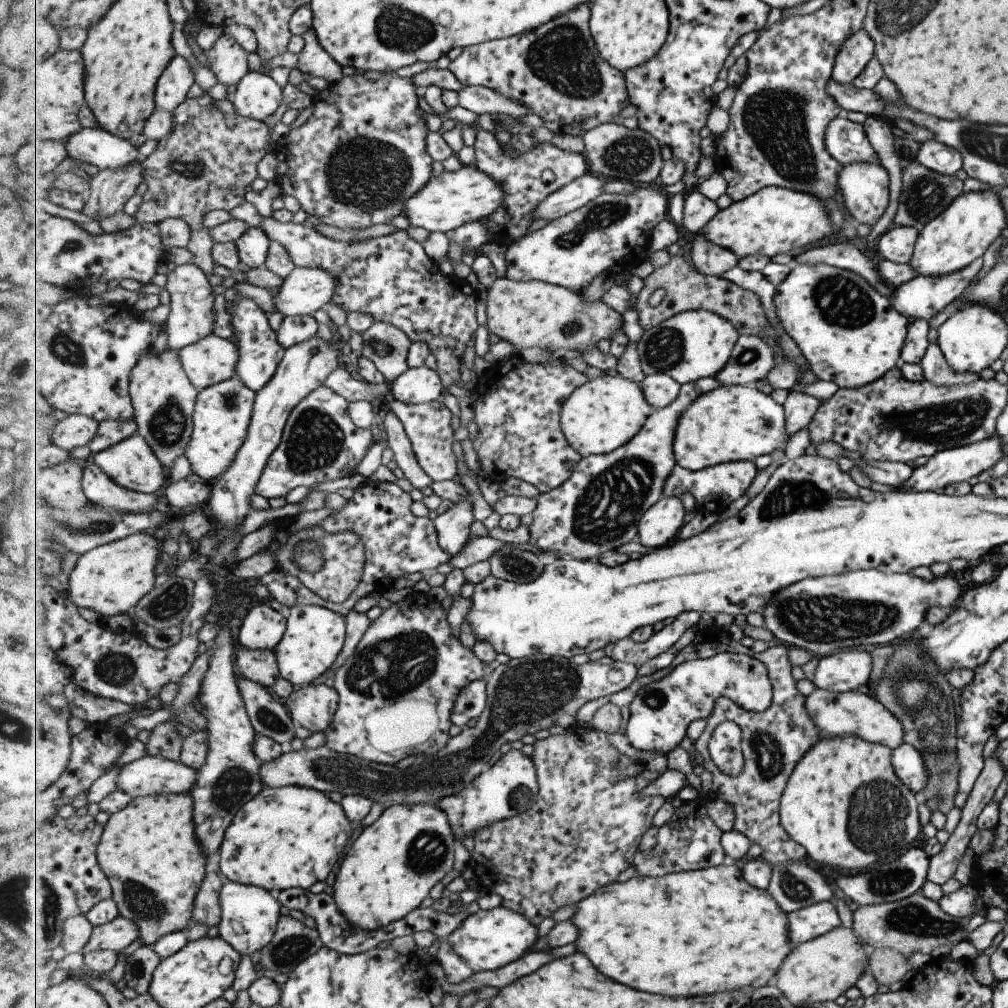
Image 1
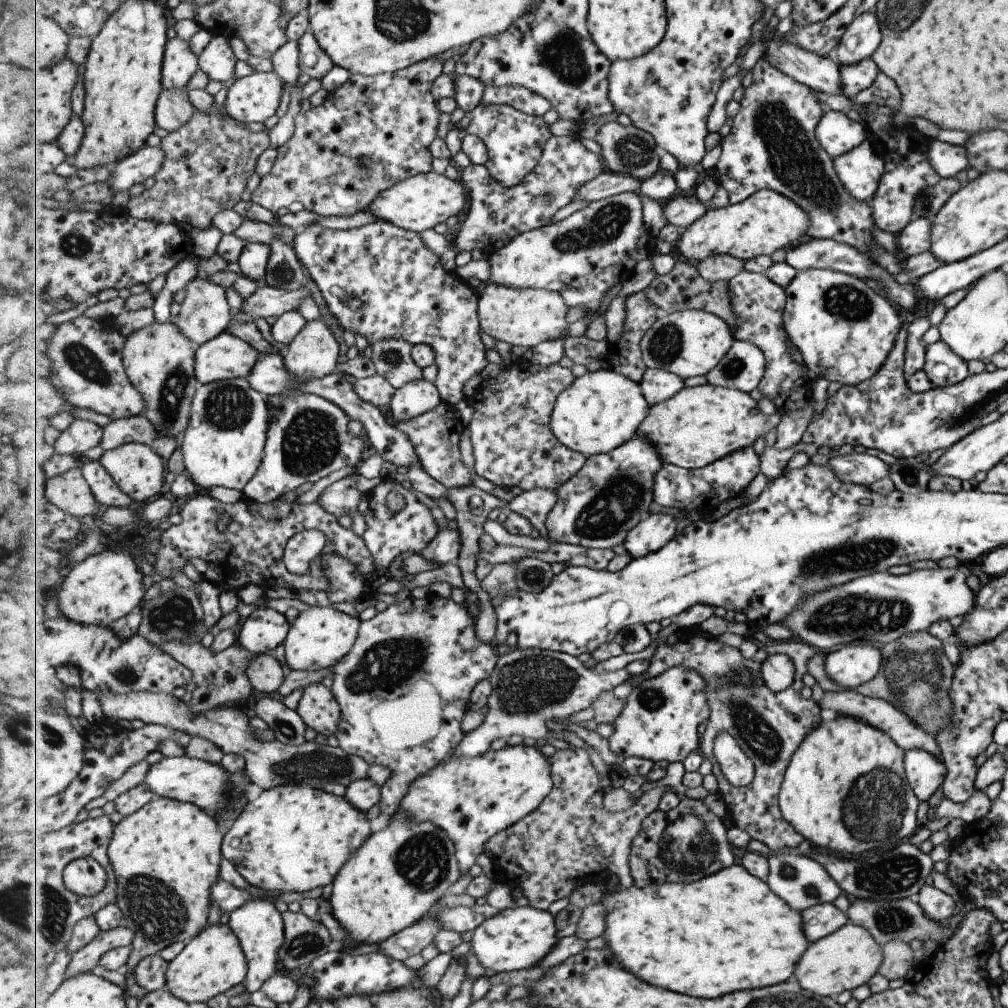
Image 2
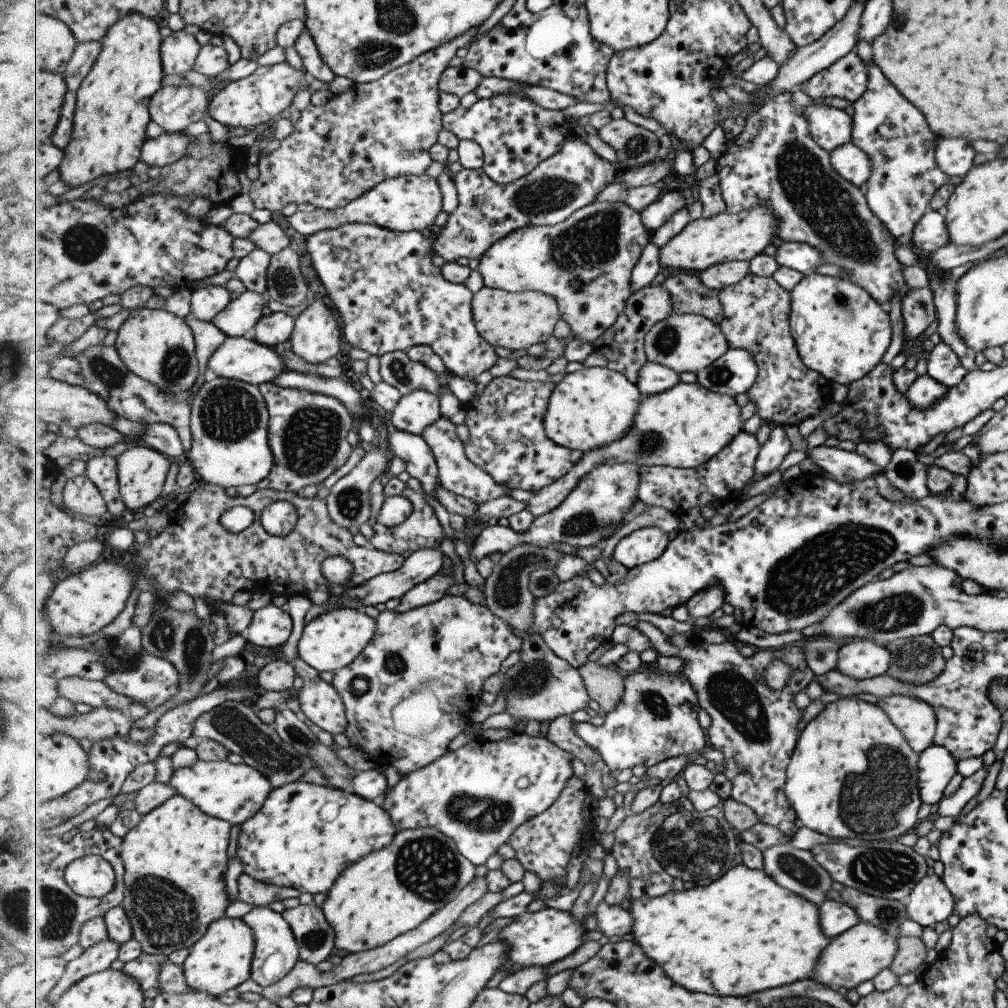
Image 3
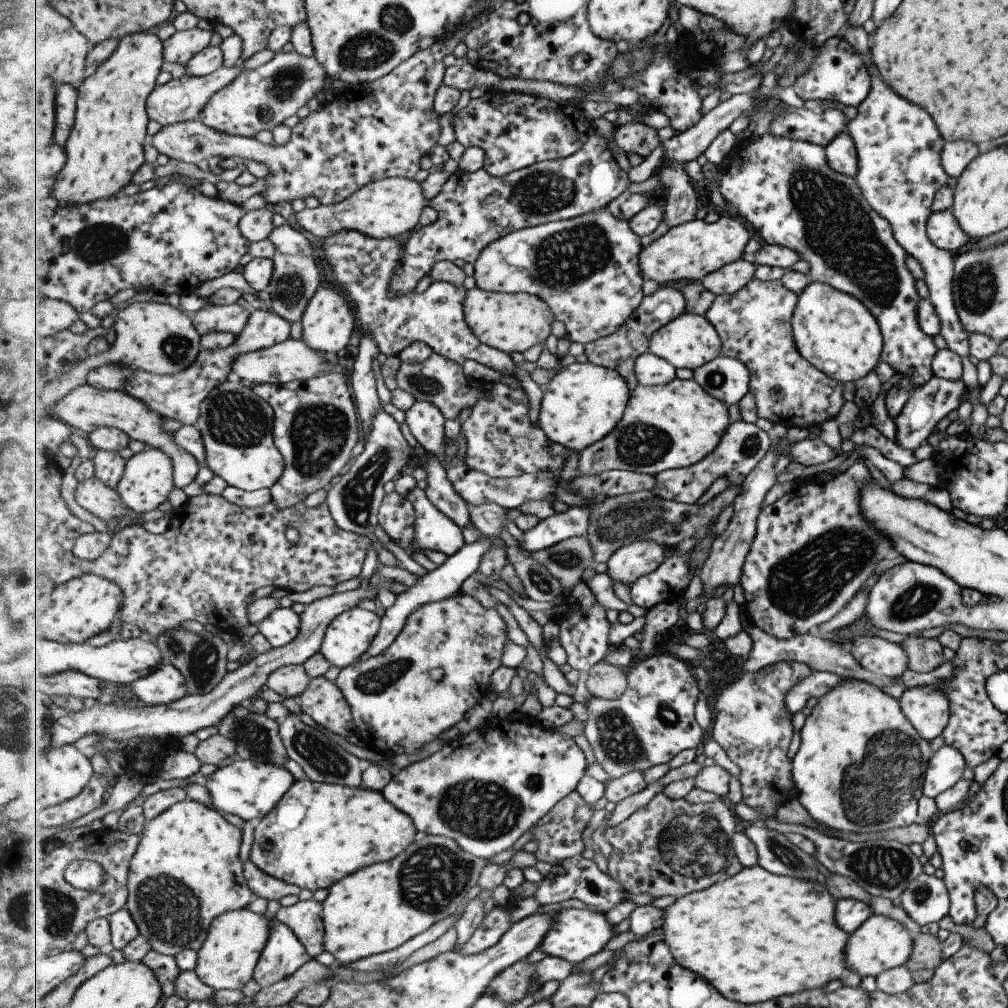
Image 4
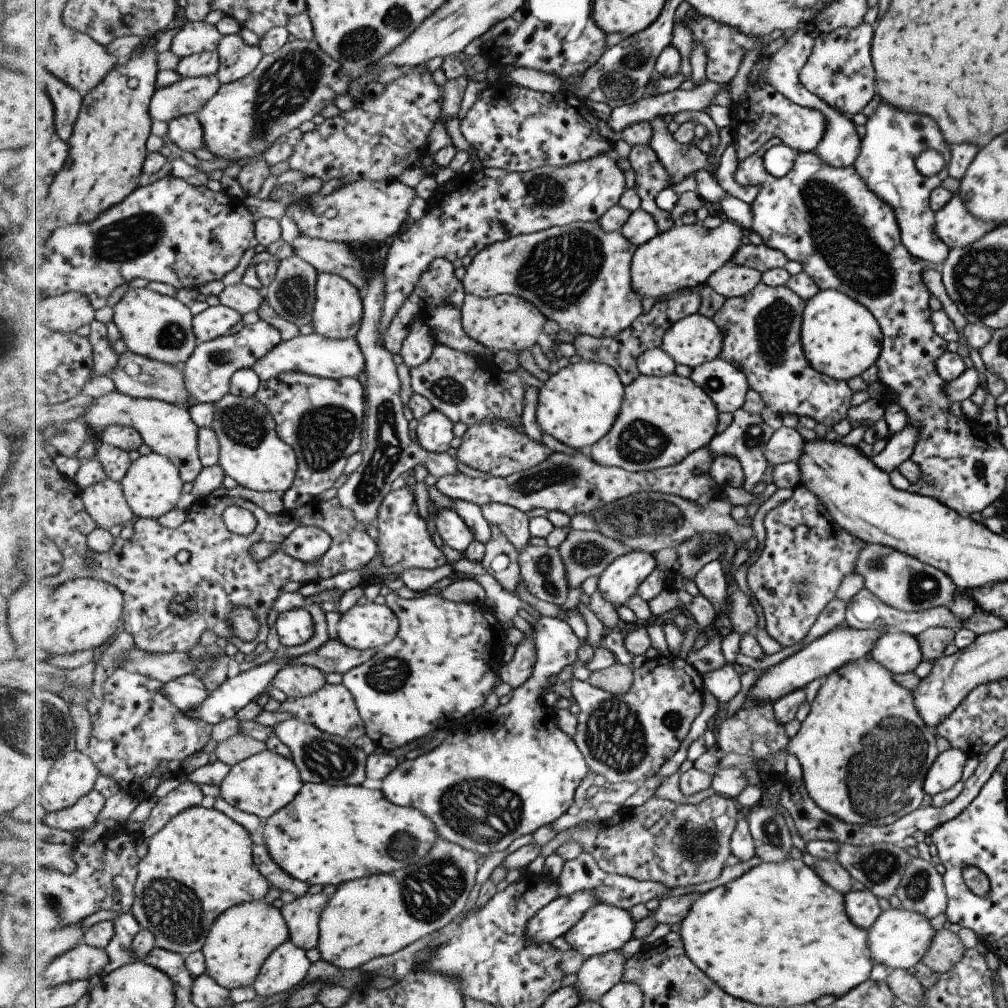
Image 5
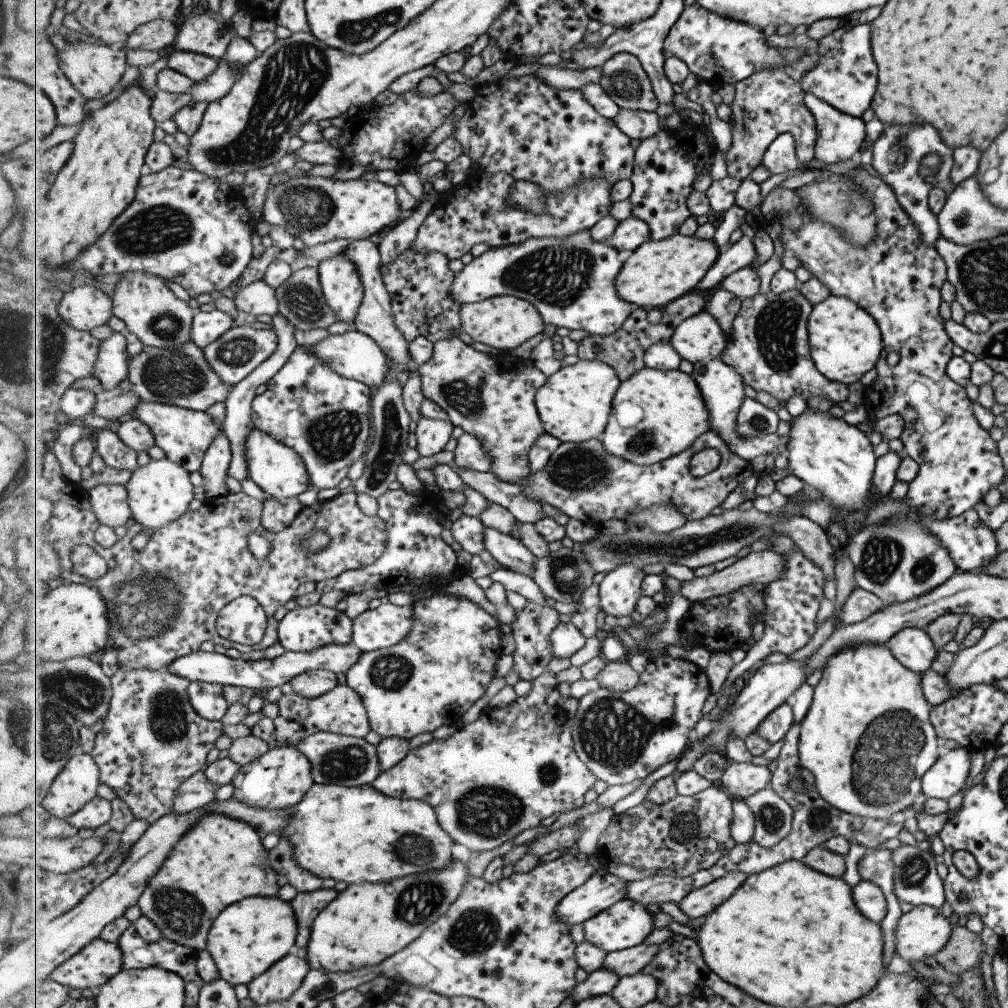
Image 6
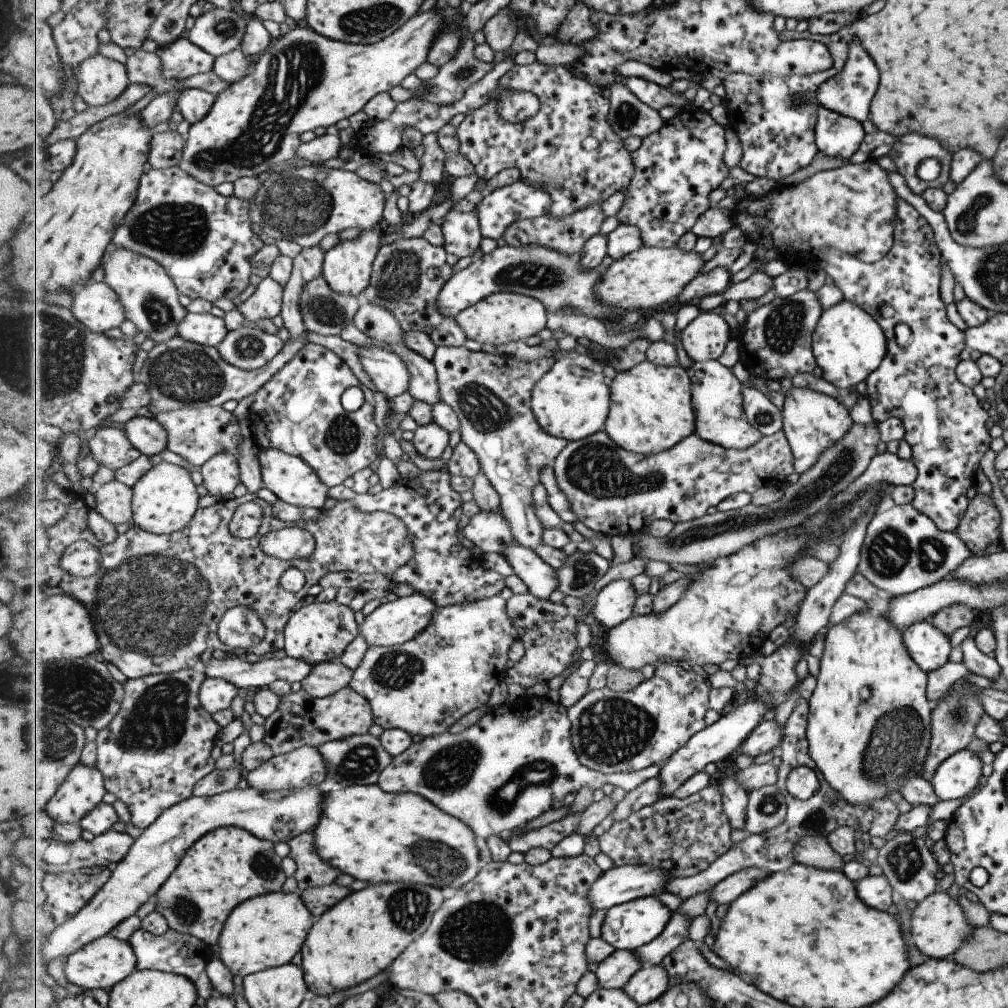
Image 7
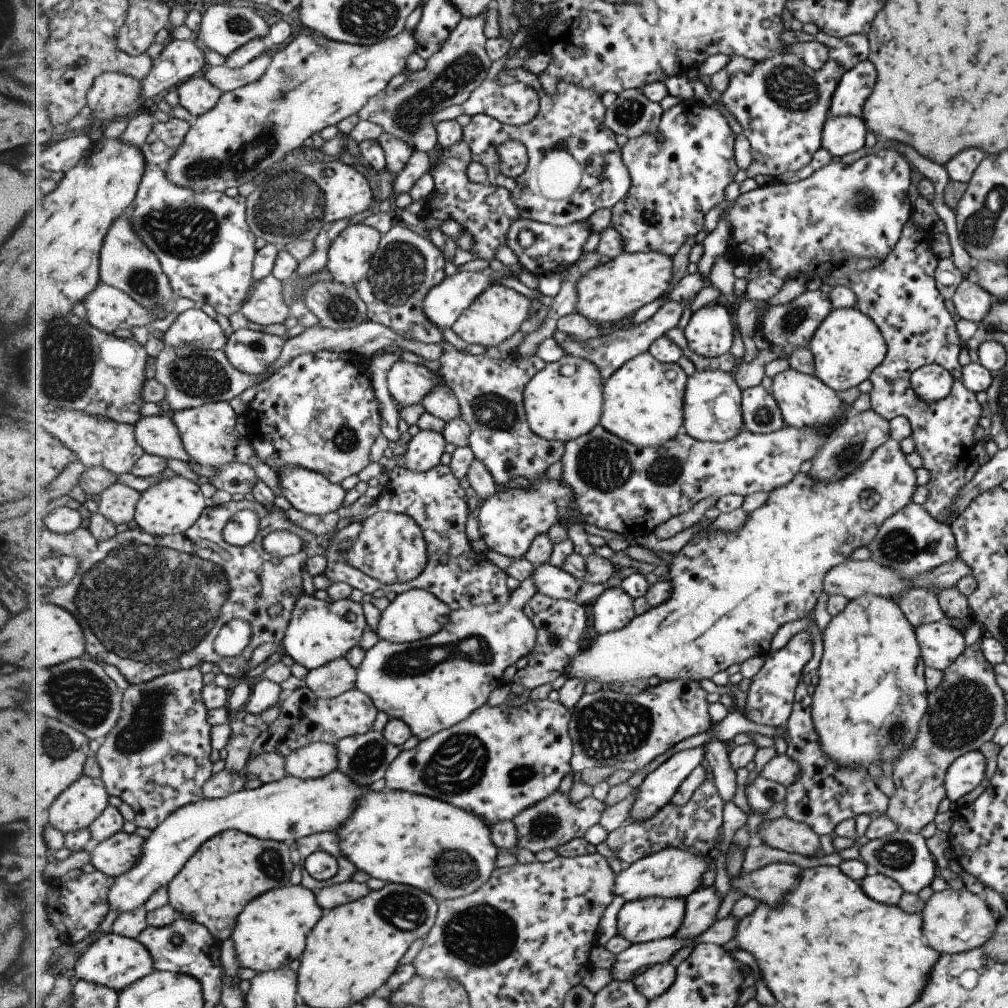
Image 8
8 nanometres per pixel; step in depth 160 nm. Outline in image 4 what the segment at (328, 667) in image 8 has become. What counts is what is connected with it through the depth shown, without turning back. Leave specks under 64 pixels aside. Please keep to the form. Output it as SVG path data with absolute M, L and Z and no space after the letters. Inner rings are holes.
M302 665L286 666L277 669L267 681L267 688L284 698L299 698L310 687L313 678L305 672Z

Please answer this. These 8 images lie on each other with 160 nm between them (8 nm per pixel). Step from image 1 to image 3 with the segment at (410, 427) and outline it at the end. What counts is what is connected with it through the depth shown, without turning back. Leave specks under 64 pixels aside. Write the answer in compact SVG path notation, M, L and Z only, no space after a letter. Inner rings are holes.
M441 416L439 420L435 420L435 424L431 424L431 426L427 426L426 430L423 430L422 437L429 444L433 456L437 460L439 482L441 482L442 486L446 490L457 494L457 496L463 496L478 504L484 504L489 500L496 500L509 494L510 489L508 486L499 484L499 482L493 480L493 476L490 476L489 473L469 460L466 454L466 446L461 442L461 438L457 436L455 427L453 420Z

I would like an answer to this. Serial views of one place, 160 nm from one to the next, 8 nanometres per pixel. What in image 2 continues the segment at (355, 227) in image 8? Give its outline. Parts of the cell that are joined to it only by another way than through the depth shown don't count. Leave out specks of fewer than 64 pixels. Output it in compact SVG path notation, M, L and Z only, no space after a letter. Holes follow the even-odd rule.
M323 319L308 321L300 334L288 346L287 354L284 356L286 367L298 378L300 383L306 383L316 378L323 378L335 372L335 366L339 362L339 342L331 328L323 322Z

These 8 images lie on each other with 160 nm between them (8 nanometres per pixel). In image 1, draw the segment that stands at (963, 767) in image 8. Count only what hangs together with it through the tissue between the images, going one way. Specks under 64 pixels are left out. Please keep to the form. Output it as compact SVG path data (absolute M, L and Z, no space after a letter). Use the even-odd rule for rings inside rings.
M901 743L890 754L891 766L897 778L913 793L919 792L928 779L920 752L910 744Z

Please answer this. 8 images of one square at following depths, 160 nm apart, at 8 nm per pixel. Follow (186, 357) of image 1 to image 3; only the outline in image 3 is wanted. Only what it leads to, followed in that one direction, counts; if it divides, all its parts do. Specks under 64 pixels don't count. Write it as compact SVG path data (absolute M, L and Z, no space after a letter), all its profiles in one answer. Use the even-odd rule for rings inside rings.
M251 335L246 337L228 337L225 340L225 344L221 348L217 348L217 352L209 358L209 363L207 364L208 377L244 381L259 388L261 384L275 380L285 370L287 370L285 358L277 354L277 349L256 342Z

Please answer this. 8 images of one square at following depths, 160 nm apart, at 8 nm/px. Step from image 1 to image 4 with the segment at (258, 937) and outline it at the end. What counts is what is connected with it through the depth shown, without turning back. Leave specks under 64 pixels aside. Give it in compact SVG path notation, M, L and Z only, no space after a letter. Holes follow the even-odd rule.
M272 918L272 934L257 965L254 980L261 988L272 987L297 974L311 960L308 949L292 928Z

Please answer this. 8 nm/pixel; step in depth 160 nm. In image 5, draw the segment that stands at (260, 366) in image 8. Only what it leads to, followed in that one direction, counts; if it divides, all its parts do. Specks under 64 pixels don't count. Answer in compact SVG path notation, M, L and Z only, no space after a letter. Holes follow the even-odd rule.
M259 320L243 327L235 334L225 335L212 341L199 342L192 358L185 363L184 375L186 387L190 392L190 402L185 406L195 406L200 402L216 402L231 392L232 378L241 369L253 369L258 361L267 356L283 341L281 332Z

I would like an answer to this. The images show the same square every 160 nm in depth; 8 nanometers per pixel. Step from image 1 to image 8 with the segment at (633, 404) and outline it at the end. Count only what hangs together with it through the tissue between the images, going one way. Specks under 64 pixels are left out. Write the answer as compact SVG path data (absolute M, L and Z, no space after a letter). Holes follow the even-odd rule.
M566 354L559 362L549 363L524 390L526 415L533 432L541 438L565 444L588 435L601 422L604 384L600 369L587 359Z

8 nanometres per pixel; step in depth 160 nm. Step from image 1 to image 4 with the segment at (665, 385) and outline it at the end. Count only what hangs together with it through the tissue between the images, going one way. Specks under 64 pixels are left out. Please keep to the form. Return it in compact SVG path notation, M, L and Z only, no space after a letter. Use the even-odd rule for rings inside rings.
M650 351L636 360L635 370L640 384L649 386L664 385L677 378L675 366Z

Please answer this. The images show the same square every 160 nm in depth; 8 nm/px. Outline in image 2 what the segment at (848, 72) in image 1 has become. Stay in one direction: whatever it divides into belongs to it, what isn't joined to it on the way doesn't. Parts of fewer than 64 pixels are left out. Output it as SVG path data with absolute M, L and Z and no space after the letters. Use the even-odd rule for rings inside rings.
M875 10L857 16L843 32L832 57L838 66L851 65L871 57L881 41Z

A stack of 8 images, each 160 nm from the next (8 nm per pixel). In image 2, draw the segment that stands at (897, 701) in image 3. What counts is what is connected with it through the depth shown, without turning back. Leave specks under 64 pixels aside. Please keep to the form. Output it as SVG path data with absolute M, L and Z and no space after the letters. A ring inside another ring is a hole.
M845 690L840 693L824 692L819 704L824 715L847 715L865 721L875 728L881 729L904 751L925 749L927 752L933 753L938 759L941 758L941 752L937 747L933 736L925 729L917 726L915 722L911 722L907 714L904 714L899 707L896 707L889 701L878 699L877 697L866 697L854 693L852 690Z

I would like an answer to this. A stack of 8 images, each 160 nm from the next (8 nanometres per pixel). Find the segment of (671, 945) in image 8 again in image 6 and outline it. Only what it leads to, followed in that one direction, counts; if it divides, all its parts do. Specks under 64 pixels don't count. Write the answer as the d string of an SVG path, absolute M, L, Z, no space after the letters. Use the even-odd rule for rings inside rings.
M601 967L598 971L589 974L583 983L578 984L571 997L576 1000L577 1006L581 1001L612 994L620 980L619 973L616 973L613 969Z

